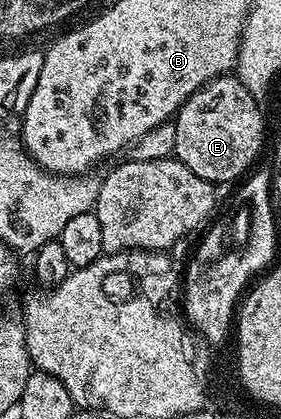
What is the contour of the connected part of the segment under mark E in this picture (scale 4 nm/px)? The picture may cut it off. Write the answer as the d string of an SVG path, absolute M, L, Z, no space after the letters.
M228 74L210 80L183 103L173 117L177 142L174 159L180 160L197 178L222 186L235 180L263 148L263 112L260 101L245 90L238 75Z

